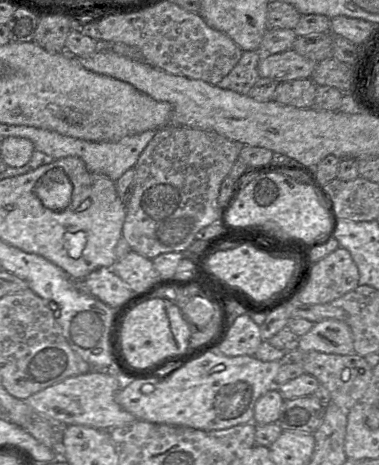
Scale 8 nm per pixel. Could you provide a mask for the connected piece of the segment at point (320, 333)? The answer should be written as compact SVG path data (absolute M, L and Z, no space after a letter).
M325 319L314 323L309 332L299 337L296 347L302 351L315 350L326 354L355 353L350 327L336 319Z

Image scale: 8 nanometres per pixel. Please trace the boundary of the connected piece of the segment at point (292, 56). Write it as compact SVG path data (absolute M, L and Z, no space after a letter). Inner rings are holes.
M290 49L276 54L262 55L258 71L260 77L283 82L310 78L317 63Z

